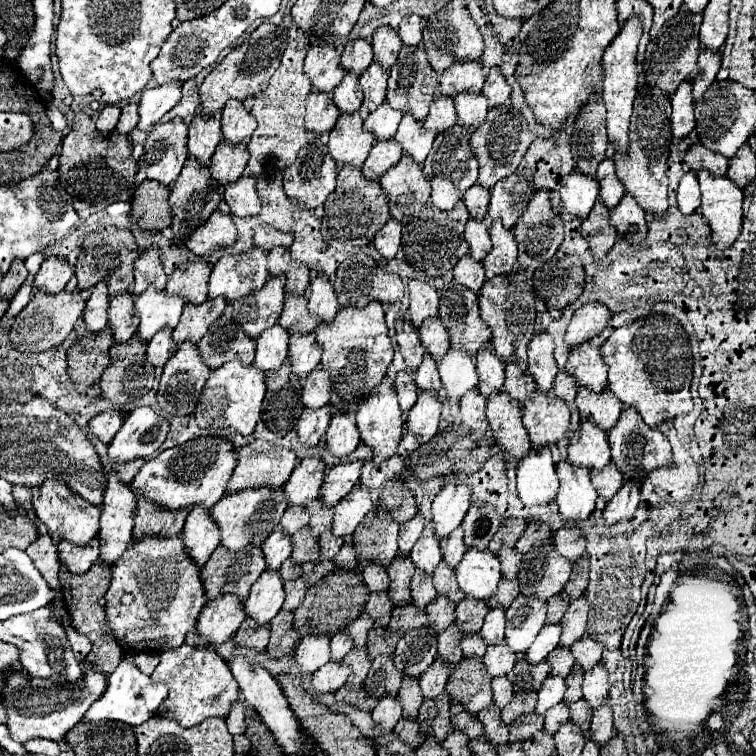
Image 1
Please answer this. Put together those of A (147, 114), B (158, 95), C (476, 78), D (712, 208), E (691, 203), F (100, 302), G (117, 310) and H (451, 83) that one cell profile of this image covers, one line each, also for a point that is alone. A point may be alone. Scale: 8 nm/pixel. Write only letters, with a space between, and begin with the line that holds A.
A B
C H
D
E
F
G

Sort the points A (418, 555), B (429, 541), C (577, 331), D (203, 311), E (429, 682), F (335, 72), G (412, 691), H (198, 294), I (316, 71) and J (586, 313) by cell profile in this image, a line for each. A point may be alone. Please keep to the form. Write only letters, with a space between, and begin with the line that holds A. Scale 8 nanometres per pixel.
A B
C J
D
E
F I
G
H

